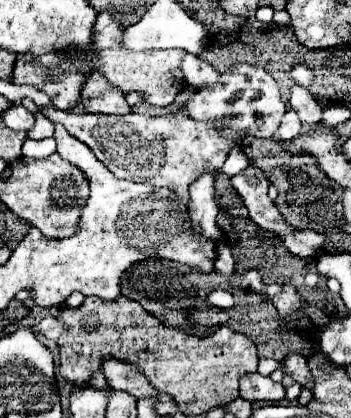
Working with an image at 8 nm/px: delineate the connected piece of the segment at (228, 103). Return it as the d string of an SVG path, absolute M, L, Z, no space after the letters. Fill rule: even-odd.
M239 64L231 72L225 72L219 84L215 84L213 88L195 92L195 96L185 104L183 110L195 120L227 118L223 134L229 138L237 132L247 132L255 138L271 138L281 124L281 118L285 114L285 104L279 96L277 82L265 70L249 64Z

